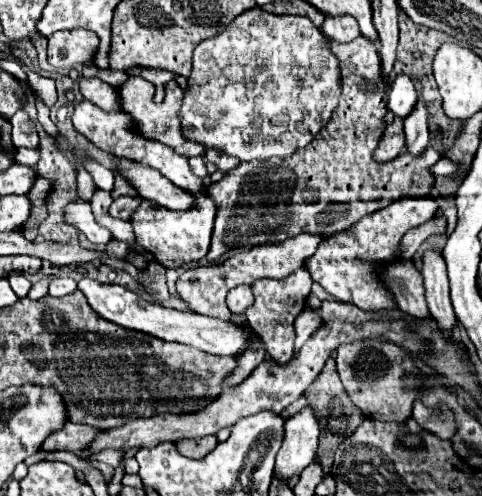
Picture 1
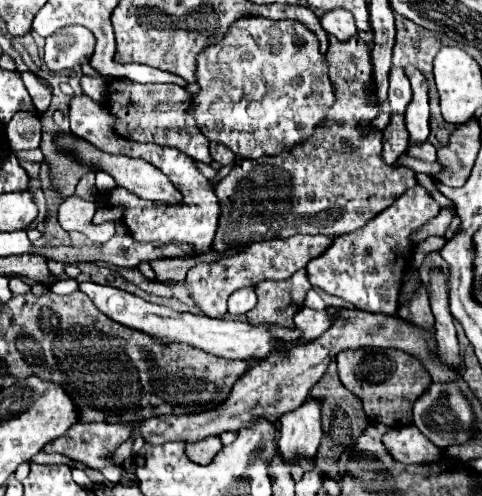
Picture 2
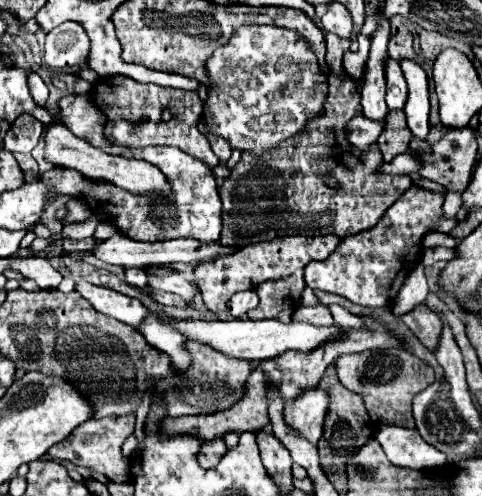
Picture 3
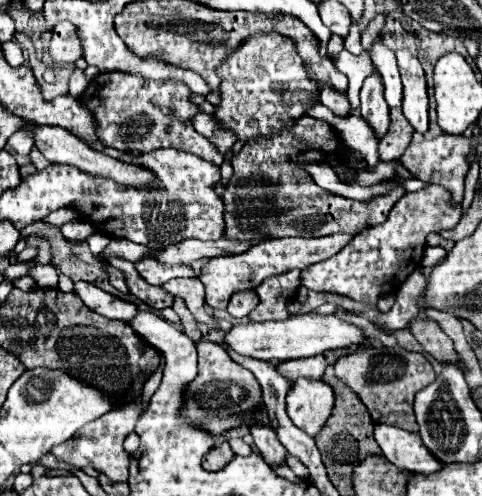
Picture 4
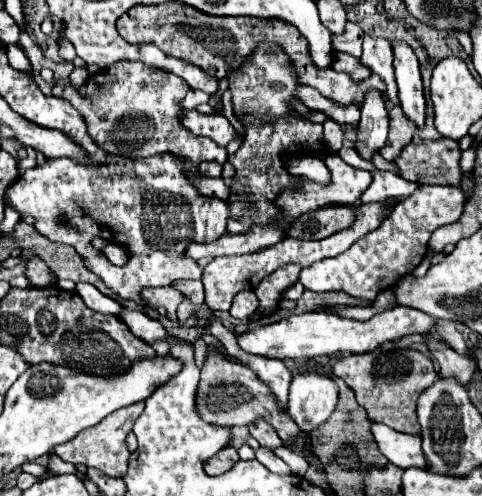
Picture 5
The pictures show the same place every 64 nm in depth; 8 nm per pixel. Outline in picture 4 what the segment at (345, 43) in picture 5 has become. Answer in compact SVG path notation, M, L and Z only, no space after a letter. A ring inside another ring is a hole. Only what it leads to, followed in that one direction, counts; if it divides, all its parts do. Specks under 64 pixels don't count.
M352 24L350 34L346 36L344 48L346 48L348 52L352 52L352 54L360 54L360 52L362 52L362 46L360 46L360 28L358 28L356 24Z

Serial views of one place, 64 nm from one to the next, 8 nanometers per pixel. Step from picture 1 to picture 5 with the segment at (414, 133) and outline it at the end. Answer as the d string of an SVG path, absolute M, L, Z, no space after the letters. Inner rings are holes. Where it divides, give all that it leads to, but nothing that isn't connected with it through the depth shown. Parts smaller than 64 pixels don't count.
M394 42L394 68L396 68L396 82L400 90L400 106L404 114L422 128L426 122L426 100L424 100L424 86L422 74L416 54L408 44Z

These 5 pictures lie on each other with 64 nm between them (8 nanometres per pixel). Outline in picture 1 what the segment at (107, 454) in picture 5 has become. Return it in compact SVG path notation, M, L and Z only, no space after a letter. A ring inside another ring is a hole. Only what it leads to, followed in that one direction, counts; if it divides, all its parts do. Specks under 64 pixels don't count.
M68 422L64 424L64 428L60 428L58 432L52 432L46 442L42 444L42 450L52 452L52 450L68 450L74 452L78 456L88 458L88 440L92 440L92 436L96 436L96 432L92 426L84 426L84 424L74 424Z

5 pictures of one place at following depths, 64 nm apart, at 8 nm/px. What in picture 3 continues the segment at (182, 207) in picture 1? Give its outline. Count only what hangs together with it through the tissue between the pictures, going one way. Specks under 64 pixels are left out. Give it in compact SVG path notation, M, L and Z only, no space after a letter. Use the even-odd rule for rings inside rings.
M54 124L54 126L48 128L46 160L52 162L52 164L58 164L58 166L64 166L64 168L74 168L74 170L78 170L80 174L84 174L86 178L92 178L92 180L104 178L104 180L112 182L114 186L120 186L120 188L124 188L132 194L156 194L156 196L162 196L162 198L172 196L172 188L170 188L166 176L154 164L148 164L144 160L130 160L130 158L124 158L124 156L106 154L104 150L100 150L100 148L88 144L86 140L74 136L62 124Z

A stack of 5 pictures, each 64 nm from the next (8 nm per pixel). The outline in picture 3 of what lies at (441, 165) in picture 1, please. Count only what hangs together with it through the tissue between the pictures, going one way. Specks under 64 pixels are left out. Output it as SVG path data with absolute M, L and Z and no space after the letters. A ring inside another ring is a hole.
M404 152L400 156L396 156L390 164L382 164L380 172L386 174L412 174L412 172L420 172L422 164L416 156L410 156L410 152Z

